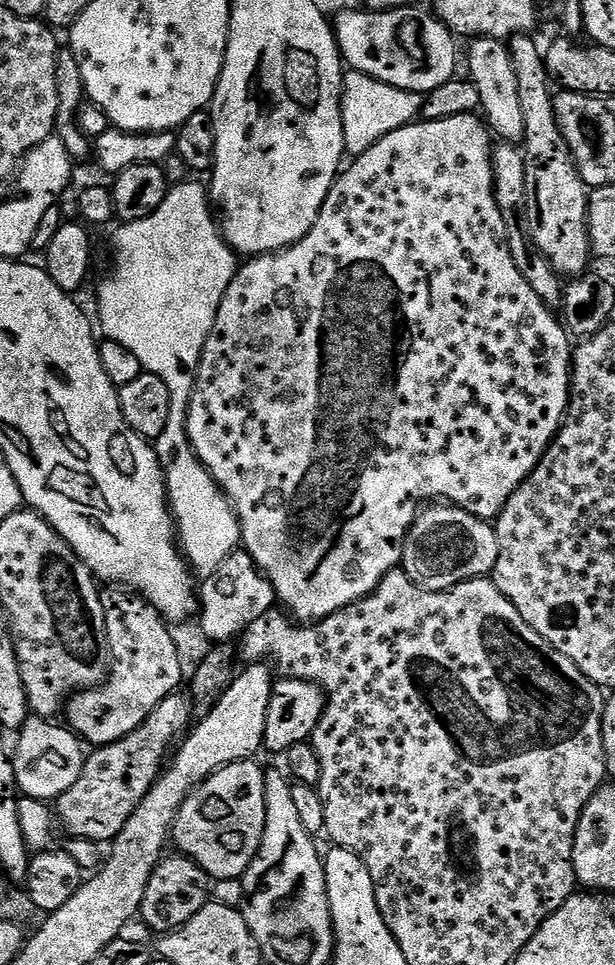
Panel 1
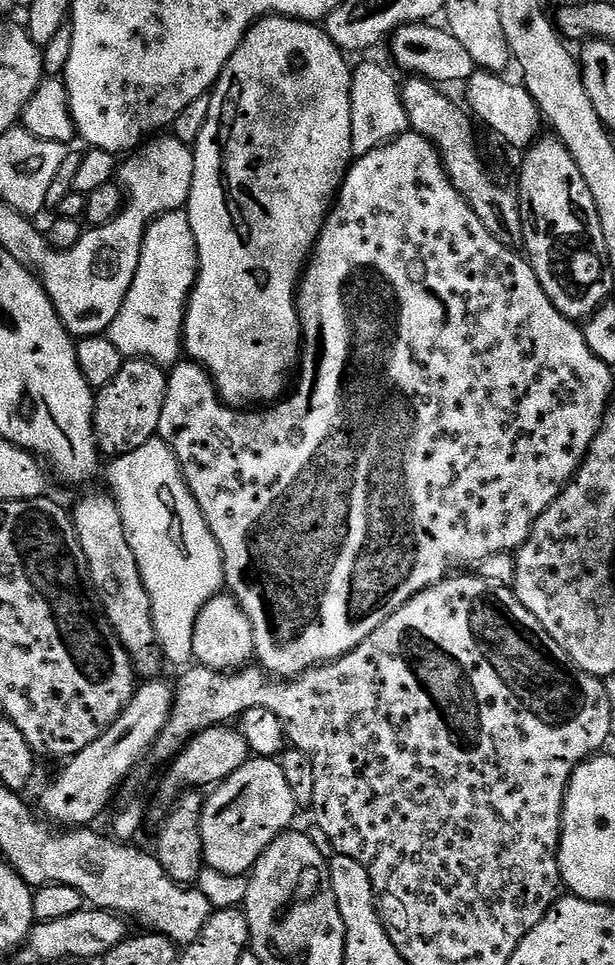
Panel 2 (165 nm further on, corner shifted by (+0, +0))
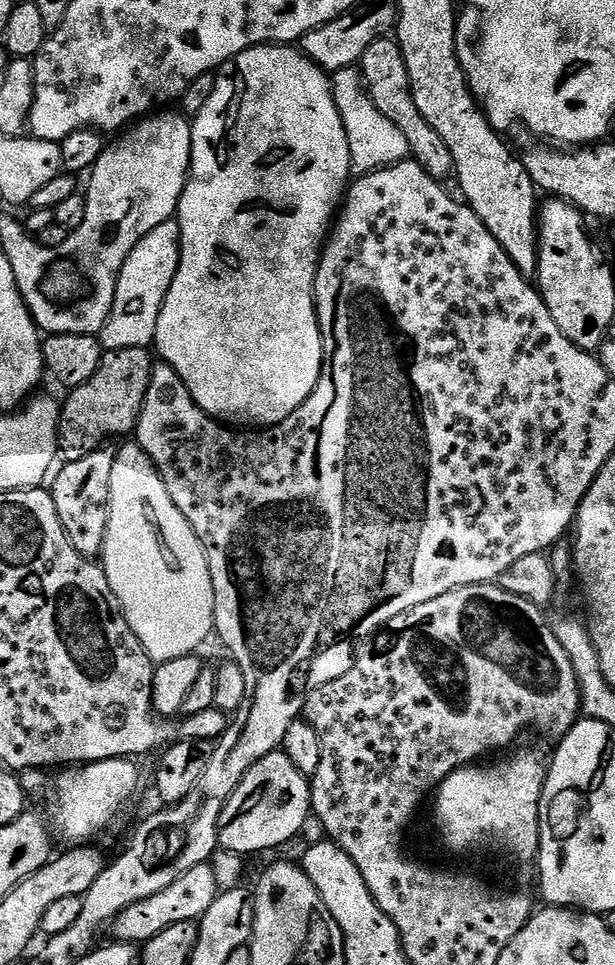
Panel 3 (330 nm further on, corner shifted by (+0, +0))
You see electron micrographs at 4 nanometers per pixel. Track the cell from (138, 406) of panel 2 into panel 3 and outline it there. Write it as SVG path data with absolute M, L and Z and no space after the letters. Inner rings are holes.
M148 348L105 351L94 378L90 378L90 382L82 382L82 386L71 389L65 395L68 397L63 397L58 448L65 461L86 458L86 454L94 454L94 450L112 442L108 440L119 441L135 433L150 390L154 367L154 356L152 360L151 355L153 353Z

